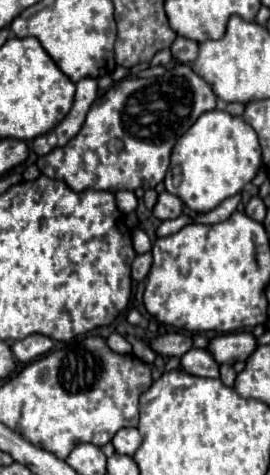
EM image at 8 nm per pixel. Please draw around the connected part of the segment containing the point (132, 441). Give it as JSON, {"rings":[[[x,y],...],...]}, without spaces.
{"rings":[[[123,428],[115,434],[113,438],[113,446],[117,450],[117,454],[125,454],[125,456],[133,456],[137,452],[137,448],[141,446],[141,434],[137,428]]]}

